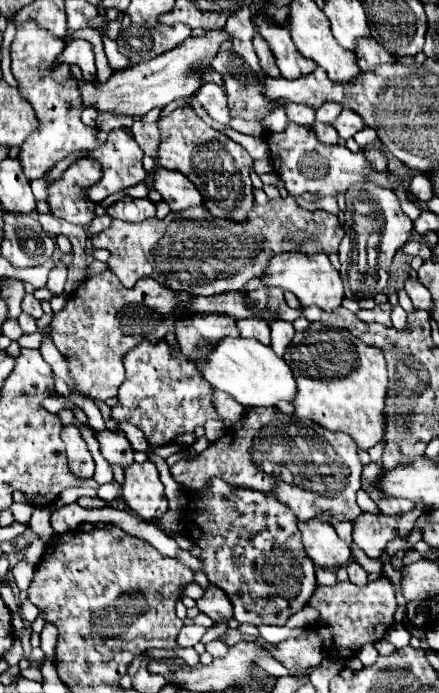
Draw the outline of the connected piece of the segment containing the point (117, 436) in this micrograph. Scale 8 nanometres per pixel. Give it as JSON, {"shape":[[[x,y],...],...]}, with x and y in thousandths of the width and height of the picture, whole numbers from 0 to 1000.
{"shape":[[[226,622],[221,633],[230,639],[230,654],[253,671],[289,674],[303,668],[303,648],[276,622]]]}

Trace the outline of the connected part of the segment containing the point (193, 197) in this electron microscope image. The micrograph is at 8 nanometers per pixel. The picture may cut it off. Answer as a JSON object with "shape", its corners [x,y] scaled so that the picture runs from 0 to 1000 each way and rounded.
{"shape":[[[362,241],[349,270],[367,278],[371,290],[385,293],[390,304],[417,304],[440,296],[462,296],[458,278],[444,273],[444,267],[435,267],[435,261],[426,261],[426,255],[417,255],[417,250]]]}

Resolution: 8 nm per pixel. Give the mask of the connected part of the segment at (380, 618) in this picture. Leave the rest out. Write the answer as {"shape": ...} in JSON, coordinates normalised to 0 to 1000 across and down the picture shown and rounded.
{"shape":[[[863,833],[831,847],[813,847],[795,838],[768,838],[759,847],[722,847],[718,859],[704,867],[708,876],[731,882],[731,902],[754,908],[727,908],[740,937],[759,937],[768,945],[800,948],[831,928],[854,928],[872,922],[895,902],[895,887],[904,882],[900,853],[886,835]]]}

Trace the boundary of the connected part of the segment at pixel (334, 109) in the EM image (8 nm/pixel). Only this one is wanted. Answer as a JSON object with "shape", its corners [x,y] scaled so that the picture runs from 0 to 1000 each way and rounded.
{"shape":[[[736,149],[736,152],[718,160],[718,169],[722,169],[727,175],[754,180],[754,177],[768,172],[772,163],[777,163],[777,154],[772,154],[772,152],[763,152],[763,149]]]}

